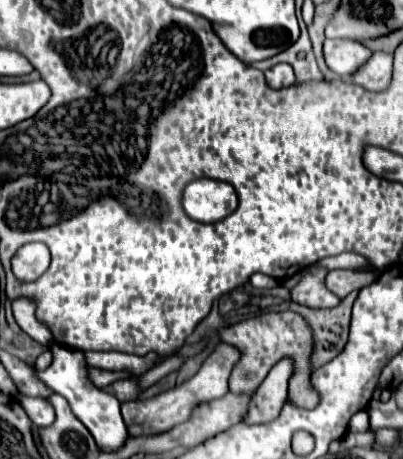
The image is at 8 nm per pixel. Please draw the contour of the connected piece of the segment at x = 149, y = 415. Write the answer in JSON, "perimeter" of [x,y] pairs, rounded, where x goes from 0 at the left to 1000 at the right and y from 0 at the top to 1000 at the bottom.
{"perimeter":[[[546,749],[501,793],[501,802],[476,819],[471,828],[372,867],[372,871],[333,871],[333,876],[303,876],[303,906],[318,932],[323,950],[382,950],[382,946],[407,946],[427,937],[432,928],[462,919],[476,906],[476,893],[496,880],[541,871],[561,863],[566,854],[566,824],[581,806],[581,797],[596,784],[596,763],[576,749]]]}

